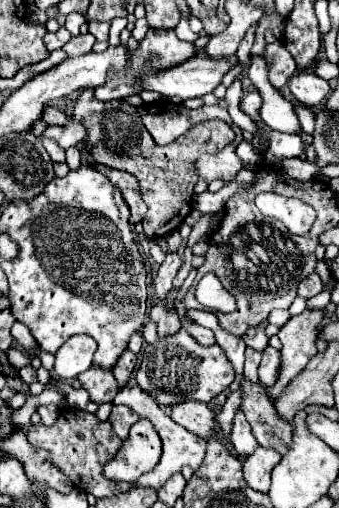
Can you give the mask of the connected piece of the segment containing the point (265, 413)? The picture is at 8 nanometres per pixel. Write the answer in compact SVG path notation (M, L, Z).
M242 380L240 386L244 388L240 410L246 414L254 438L262 448L272 448L284 456L292 446L292 422L278 418L278 412L266 398L262 384L250 384Z

